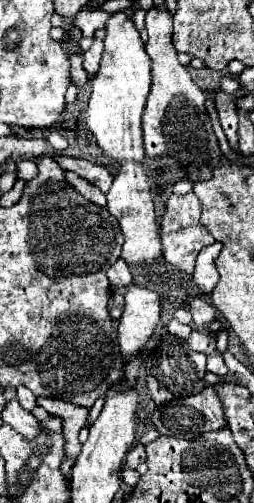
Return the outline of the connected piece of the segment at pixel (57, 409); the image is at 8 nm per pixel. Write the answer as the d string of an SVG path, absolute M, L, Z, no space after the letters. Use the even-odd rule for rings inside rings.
M37 397L37 405L43 407L45 411L51 411L53 415L65 417L65 427L63 427L63 435L67 437L67 457L77 457L81 443L77 439L79 431L85 427L87 423L87 415L89 409L83 409L79 405L67 403L67 401L59 401L53 397Z

